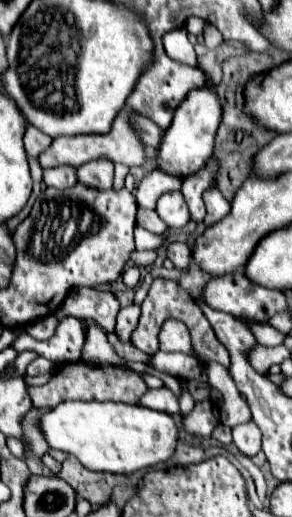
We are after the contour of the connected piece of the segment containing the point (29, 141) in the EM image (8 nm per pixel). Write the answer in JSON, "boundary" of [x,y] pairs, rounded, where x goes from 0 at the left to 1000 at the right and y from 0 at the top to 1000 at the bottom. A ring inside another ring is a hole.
{"boundary":[[[116,242],[96,246],[89,261],[82,261],[82,280],[89,280],[89,296],[110,300],[116,308],[130,308],[130,300],[164,288],[164,280],[178,277],[178,269],[164,269],[164,261],[151,261],[144,253],[130,253]]]}

